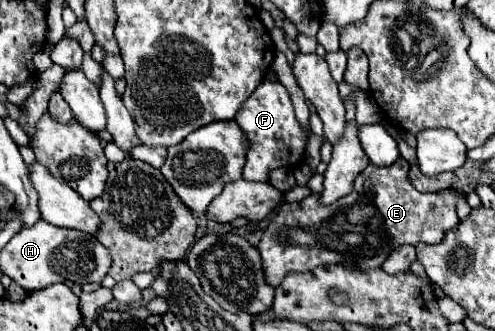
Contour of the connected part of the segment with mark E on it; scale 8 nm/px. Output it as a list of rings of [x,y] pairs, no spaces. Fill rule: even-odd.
[[[398,158],[386,168],[374,164],[368,166],[364,174],[358,174],[354,190],[334,204],[322,204],[320,194],[294,204],[284,202],[258,244],[264,268],[268,270],[268,282],[278,286],[288,272],[308,272],[324,264],[342,264],[352,270],[374,270],[380,268],[400,244],[440,244],[446,232],[458,224],[456,202],[462,196],[460,190],[444,190],[436,194],[418,192],[408,178],[408,162]],[[304,234],[310,234],[310,240],[322,240],[322,246],[312,242],[298,244],[298,238]]]

